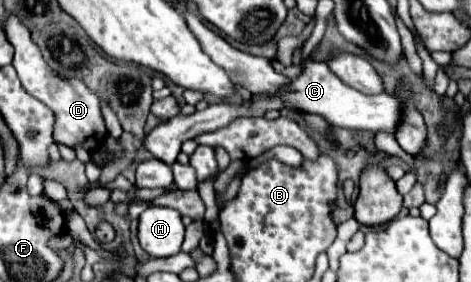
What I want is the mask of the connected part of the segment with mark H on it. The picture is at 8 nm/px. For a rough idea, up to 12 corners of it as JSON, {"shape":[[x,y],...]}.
{"shape":[[150,206],[140,214],[140,246],[156,258],[180,252],[178,210]]}

